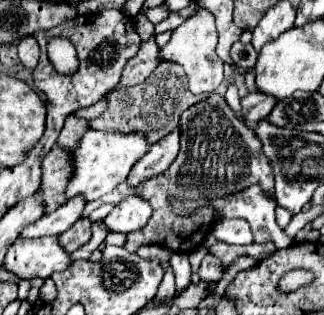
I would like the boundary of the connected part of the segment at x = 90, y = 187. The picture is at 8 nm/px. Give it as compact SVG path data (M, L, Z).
M86 131L76 147L70 149L72 155L72 177L66 187L66 197L82 195L86 201L94 201L106 193L110 193L118 183L122 183L132 169L132 165L150 149L146 137L142 133L102 133L102 131Z

